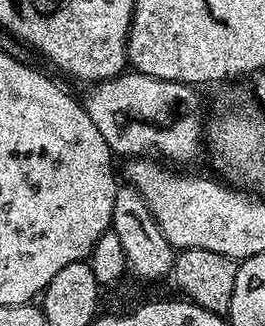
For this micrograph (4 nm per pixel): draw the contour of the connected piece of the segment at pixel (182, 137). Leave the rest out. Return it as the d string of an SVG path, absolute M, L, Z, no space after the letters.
M123 71L112 79L97 82L91 89L94 90L84 104L111 153L123 153L126 159L162 158L175 161L170 162L175 166L186 167L189 161L197 159L198 152L203 152L202 97L195 86Z

